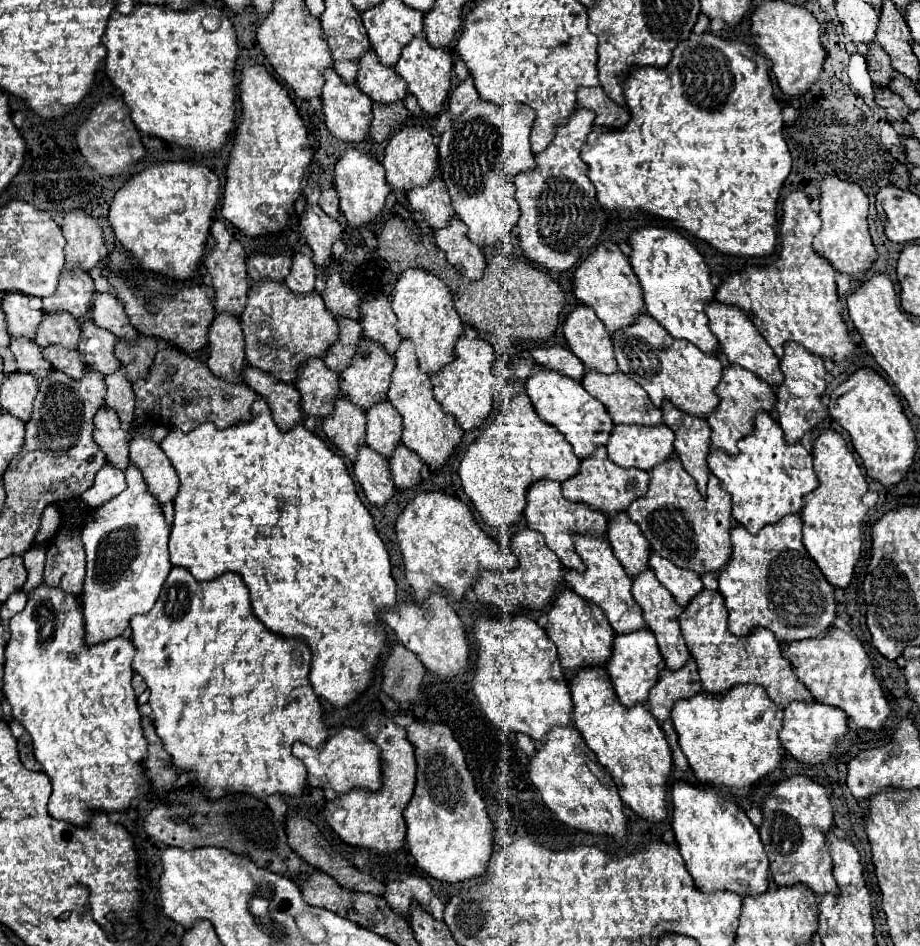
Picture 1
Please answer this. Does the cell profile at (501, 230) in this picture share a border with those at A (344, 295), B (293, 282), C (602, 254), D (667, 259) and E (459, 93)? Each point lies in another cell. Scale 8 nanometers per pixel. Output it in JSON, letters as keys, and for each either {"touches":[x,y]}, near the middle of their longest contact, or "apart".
{"A":"apart","B":"apart","C":"apart","D":"apart","E":{"touches":[466,107]}}

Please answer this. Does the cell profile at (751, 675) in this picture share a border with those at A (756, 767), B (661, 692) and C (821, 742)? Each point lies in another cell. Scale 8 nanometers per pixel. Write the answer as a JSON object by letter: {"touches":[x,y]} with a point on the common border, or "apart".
{"A":{"touches":[750,683]},"B":{"touches":[697,671]},"C":{"touches":[797,700]}}

